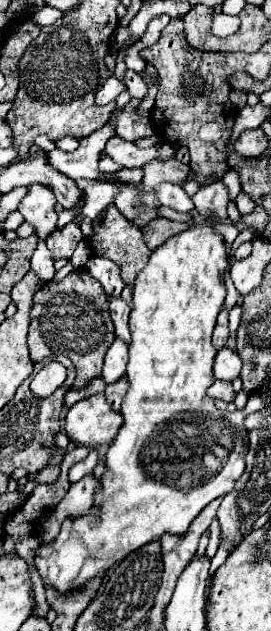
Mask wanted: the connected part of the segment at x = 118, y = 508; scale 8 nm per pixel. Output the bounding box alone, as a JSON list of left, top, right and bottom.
[35,221,251,595]

